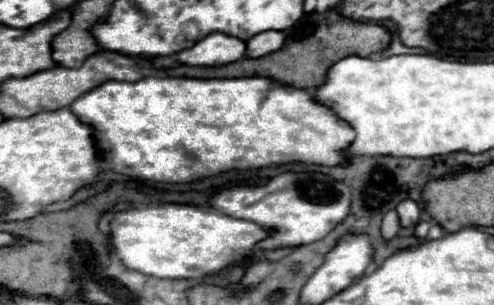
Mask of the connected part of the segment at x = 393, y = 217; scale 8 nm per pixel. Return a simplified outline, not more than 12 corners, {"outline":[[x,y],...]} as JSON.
{"outline":[[390,210],[382,220],[382,236],[394,238],[400,228],[396,210]]}

